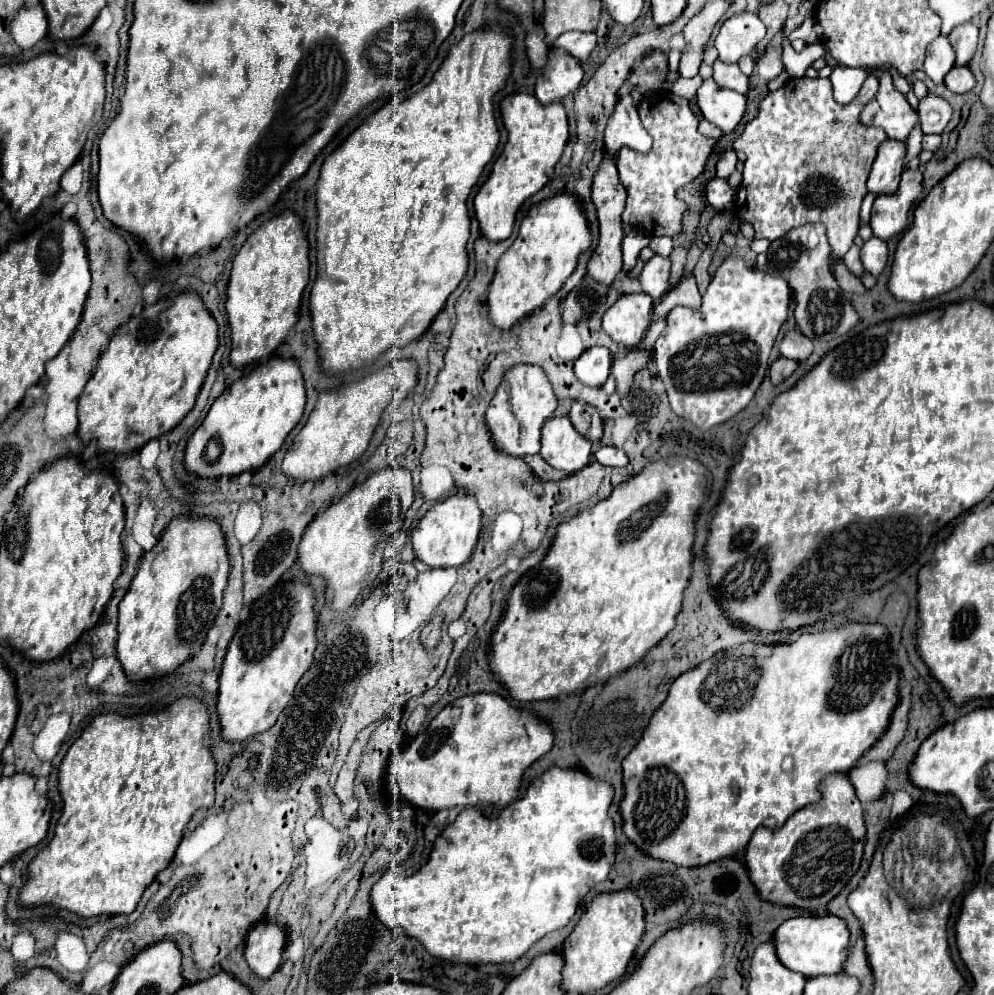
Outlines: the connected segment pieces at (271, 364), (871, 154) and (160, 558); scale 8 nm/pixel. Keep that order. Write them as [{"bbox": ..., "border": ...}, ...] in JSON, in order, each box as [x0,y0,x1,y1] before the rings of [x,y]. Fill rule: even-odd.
[{"bbox":[185,357,305,477],"border":[[[271,357],[215,399],[201,427],[187,441],[185,465],[201,477],[235,477],[243,471],[255,471],[281,449],[285,437],[299,423],[303,411],[305,387],[297,359]],[[211,443],[219,449],[215,457],[207,453],[207,445]]]},{"bbox":[733,77,887,257],"border":[[[821,77],[789,79],[781,89],[767,93],[759,105],[759,115],[745,127],[733,145],[735,151],[745,153],[743,187],[737,189],[735,211],[741,221],[753,225],[755,239],[775,241],[799,225],[821,223],[827,229],[831,251],[839,257],[849,251],[859,229],[859,209],[863,197],[867,195],[867,175],[873,159],[877,157],[879,145],[887,139],[881,129],[867,129],[859,125],[859,113],[875,97],[877,87],[879,81],[875,77],[867,77],[859,95],[847,105],[833,99],[831,81]]]},{"bbox":[117,517,229,679],"border":[[[175,517],[159,543],[143,555],[131,587],[119,603],[117,659],[129,679],[165,675],[205,641],[227,585],[229,559],[223,529],[211,517]]]}]

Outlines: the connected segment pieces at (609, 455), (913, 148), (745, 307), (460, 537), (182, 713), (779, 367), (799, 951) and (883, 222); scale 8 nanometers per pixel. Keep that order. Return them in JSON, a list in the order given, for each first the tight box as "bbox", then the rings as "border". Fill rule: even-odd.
[{"bbox":[595,447,627,467],"border":[[[601,447],[595,453],[595,459],[605,467],[625,467],[627,465],[627,455],[615,447]]]},{"bbox":[904,121,923,170],"border":[[[918,121],[917,125],[913,128],[913,131],[911,131],[909,139],[907,140],[907,154],[904,159],[904,170],[907,169],[909,161],[922,151],[922,136],[923,133],[921,131],[921,124],[920,121]]]},{"bbox":[653,257,791,431],"border":[[[727,257],[717,267],[699,309],[671,309],[653,357],[675,415],[705,431],[743,411],[763,381],[789,301],[791,287],[783,277],[757,271],[741,257]]]},{"bbox":[411,487,481,567],"border":[[[457,487],[451,497],[447,497],[443,503],[433,505],[425,513],[425,517],[417,523],[411,535],[411,545],[415,557],[427,567],[461,567],[471,559],[475,551],[479,529],[481,529],[481,511],[475,499],[469,497],[461,487]]]},{"bbox":[19,695,217,917],"border":[[[193,695],[177,699],[175,703],[171,703],[167,709],[163,709],[159,713],[145,713],[145,715],[135,715],[135,717],[103,713],[103,715],[97,715],[95,719],[91,719],[91,723],[79,735],[79,739],[69,747],[69,751],[59,767],[59,793],[63,799],[63,811],[61,811],[59,823],[55,827],[55,837],[29,863],[29,883],[21,889],[21,897],[19,897],[21,905],[55,905],[55,907],[69,909],[81,917],[123,915],[123,913],[129,915],[137,907],[145,887],[149,887],[153,883],[153,879],[157,877],[157,873],[163,871],[171,863],[175,849],[183,837],[183,829],[187,827],[193,813],[197,809],[211,807],[215,801],[215,771],[217,769],[215,769],[215,759],[211,755],[209,731],[211,729],[209,729],[207,705],[199,697],[193,697]]]},{"bbox":[771,357,797,385],"border":[[[779,357],[773,365],[771,365],[771,383],[779,385],[783,379],[787,379],[793,371],[797,369],[797,363],[785,357]]]},{"bbox":[773,915,849,977],"border":[[[823,915],[823,917],[795,917],[787,919],[773,937],[777,957],[783,961],[783,965],[791,971],[797,971],[801,975],[819,977],[819,975],[835,975],[843,971],[843,961],[847,961],[849,953],[849,927],[847,921],[835,915]]]},{"bbox":[871,169,923,241],"border":[[[907,169],[901,175],[899,191],[895,195],[889,195],[889,197],[883,195],[875,199],[873,211],[871,211],[871,229],[875,237],[889,241],[891,237],[899,235],[907,227],[909,209],[923,189],[921,181],[923,181],[921,171]]]}]

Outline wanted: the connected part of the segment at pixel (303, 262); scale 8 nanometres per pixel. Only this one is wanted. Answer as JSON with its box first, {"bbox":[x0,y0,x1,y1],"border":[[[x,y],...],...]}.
{"bbox":[227,211,309,367],"border":[[[283,211],[265,221],[233,259],[227,289],[227,317],[231,327],[231,365],[243,367],[267,359],[297,323],[303,289],[309,283],[309,243],[303,221],[295,211]]]}

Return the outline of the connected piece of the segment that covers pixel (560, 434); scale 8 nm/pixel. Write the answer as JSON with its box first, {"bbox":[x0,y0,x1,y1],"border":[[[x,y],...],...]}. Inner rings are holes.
{"bbox":[541,417,591,475],"border":[[[551,417],[541,429],[541,457],[567,475],[591,463],[591,441],[575,431],[569,417]]]}

